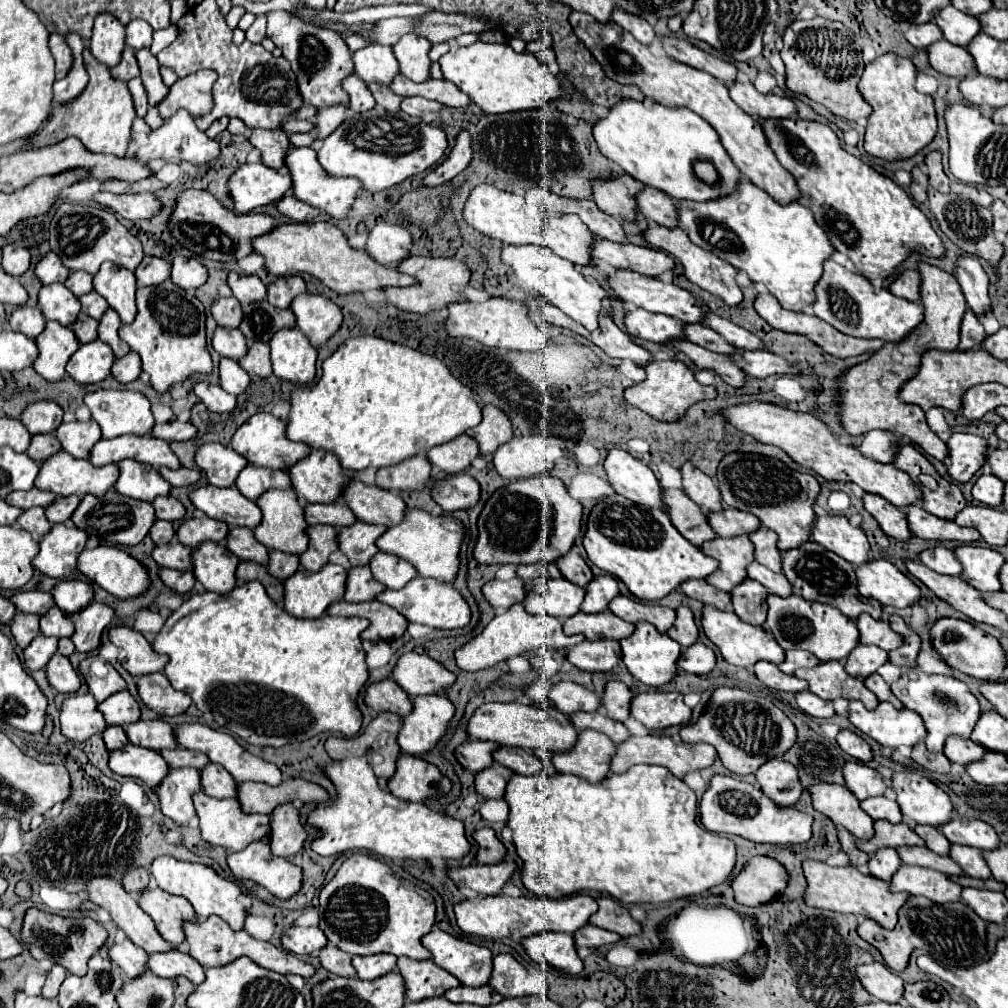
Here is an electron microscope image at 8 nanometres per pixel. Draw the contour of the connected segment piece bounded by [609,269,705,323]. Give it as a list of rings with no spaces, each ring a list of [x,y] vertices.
[[[619,269],[613,277],[609,277],[609,287],[611,287],[613,295],[617,295],[627,307],[641,307],[649,313],[663,313],[663,315],[675,317],[683,323],[703,323],[705,311],[703,311],[701,301],[693,293],[689,293],[673,283],[663,283],[659,279],[653,279],[653,277],[649,279],[645,275],[635,273],[635,271]]]

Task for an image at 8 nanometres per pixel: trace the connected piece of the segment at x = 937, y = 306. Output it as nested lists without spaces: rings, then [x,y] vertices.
[[[927,263],[919,265],[921,269],[921,303],[925,307],[925,323],[917,327],[905,341],[901,343],[885,343],[877,353],[871,355],[869,361],[859,363],[851,369],[847,369],[839,377],[841,385],[841,421],[849,435],[865,435],[873,429],[885,429],[899,433],[911,443],[917,443],[927,455],[945,461],[949,451],[947,445],[929,429],[925,421],[925,413],[917,405],[903,403],[899,399],[901,387],[907,383],[907,379],[913,379],[917,375],[921,365],[921,355],[929,349],[945,349],[955,351],[959,345],[959,325],[961,317],[967,309],[965,297],[961,293],[961,287],[957,279],[937,267],[931,267]]]

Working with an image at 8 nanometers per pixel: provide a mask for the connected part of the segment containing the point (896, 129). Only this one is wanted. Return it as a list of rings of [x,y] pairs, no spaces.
[[[883,55],[875,63],[865,67],[857,89],[863,99],[873,107],[863,145],[869,155],[885,161],[901,161],[913,157],[933,141],[937,131],[933,99],[915,91],[915,77],[915,65],[909,59],[897,55]]]

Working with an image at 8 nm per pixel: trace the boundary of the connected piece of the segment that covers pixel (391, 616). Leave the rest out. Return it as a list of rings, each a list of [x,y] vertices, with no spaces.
[[[337,601],[333,607],[327,611],[329,615],[345,615],[345,617],[365,617],[369,619],[369,627],[361,633],[361,639],[369,641],[379,641],[379,639],[395,639],[401,637],[407,621],[405,617],[379,601],[365,601],[365,603],[347,603],[347,601]]]

